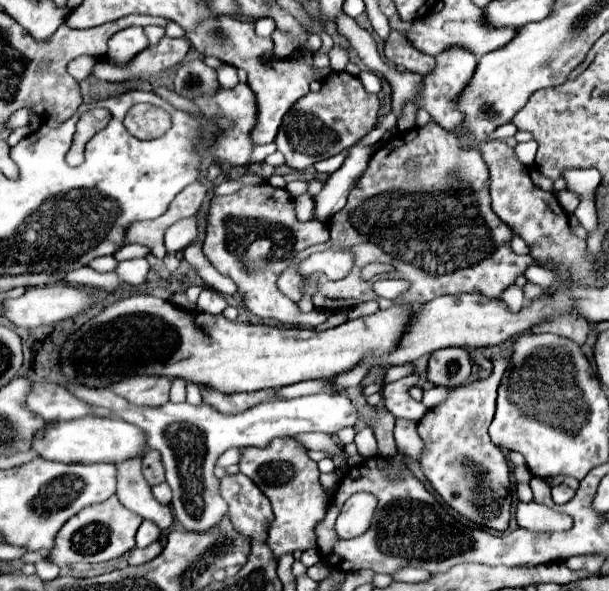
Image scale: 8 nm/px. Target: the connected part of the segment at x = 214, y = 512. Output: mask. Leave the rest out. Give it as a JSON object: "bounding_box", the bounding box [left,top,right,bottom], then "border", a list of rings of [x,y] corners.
{"bounding_box":[64,381,358,533],"border":[[[64,381],[66,389],[76,397],[82,397],[90,405],[108,407],[116,417],[138,425],[148,437],[148,447],[160,451],[166,469],[166,483],[174,491],[174,517],[186,531],[206,533],[216,527],[226,511],[228,503],[220,497],[220,481],[212,477],[216,459],[230,447],[266,447],[276,437],[294,437],[298,433],[326,433],[334,435],[342,427],[352,427],[358,419],[356,407],[342,393],[318,393],[298,399],[276,399],[260,403],[238,415],[222,415],[210,405],[190,403],[166,403],[162,407],[138,407],[116,395],[112,389],[86,387],[74,381]]]}

